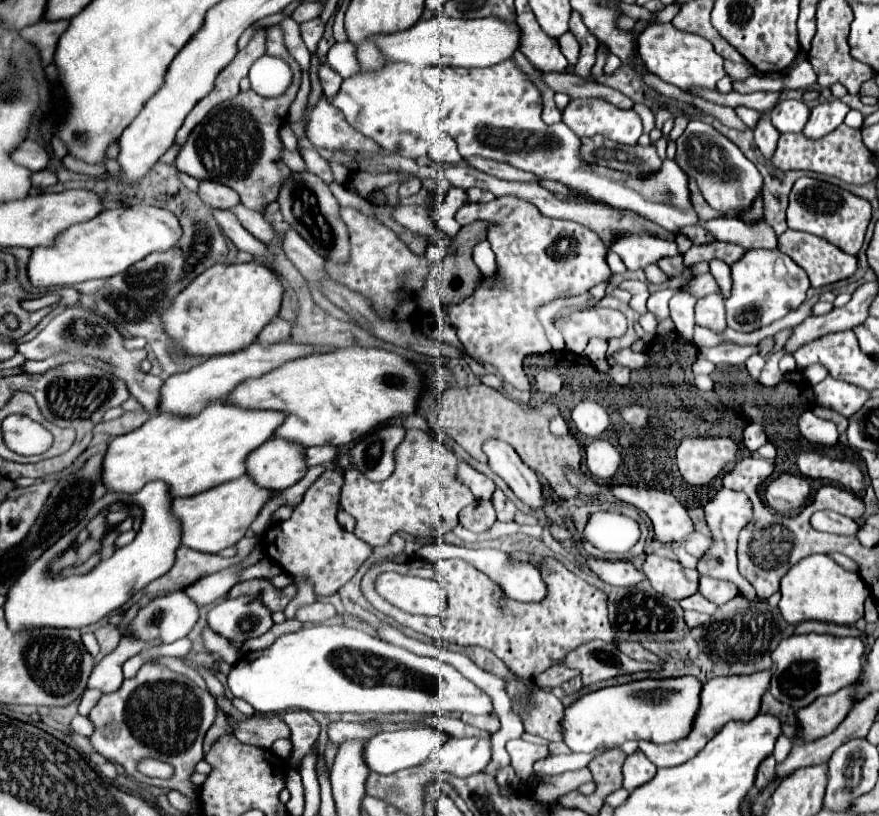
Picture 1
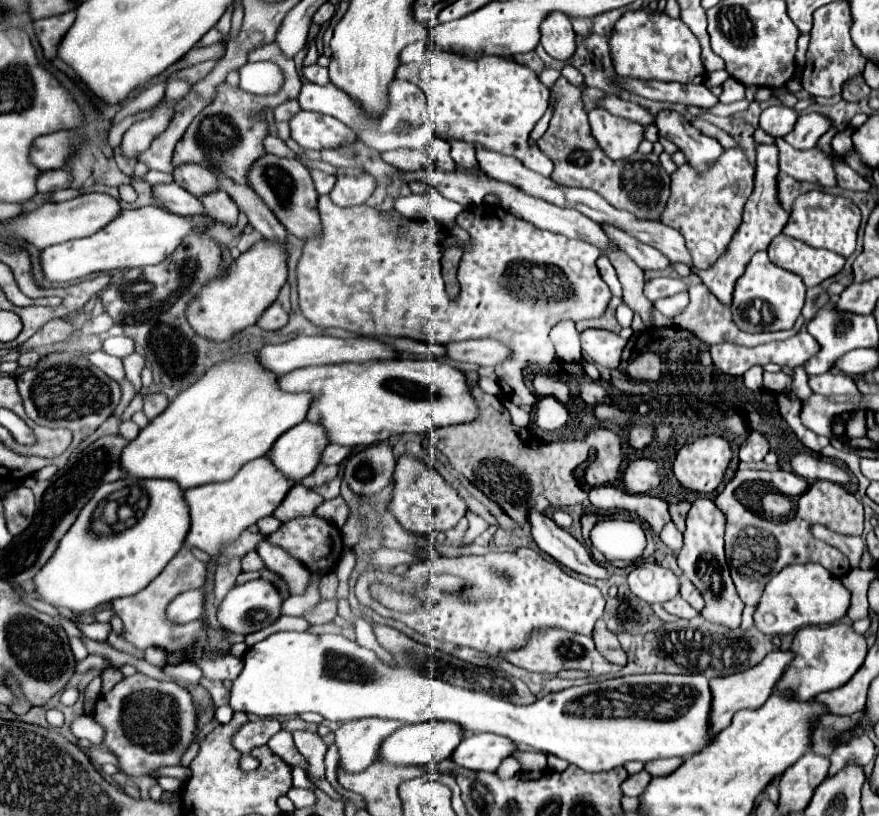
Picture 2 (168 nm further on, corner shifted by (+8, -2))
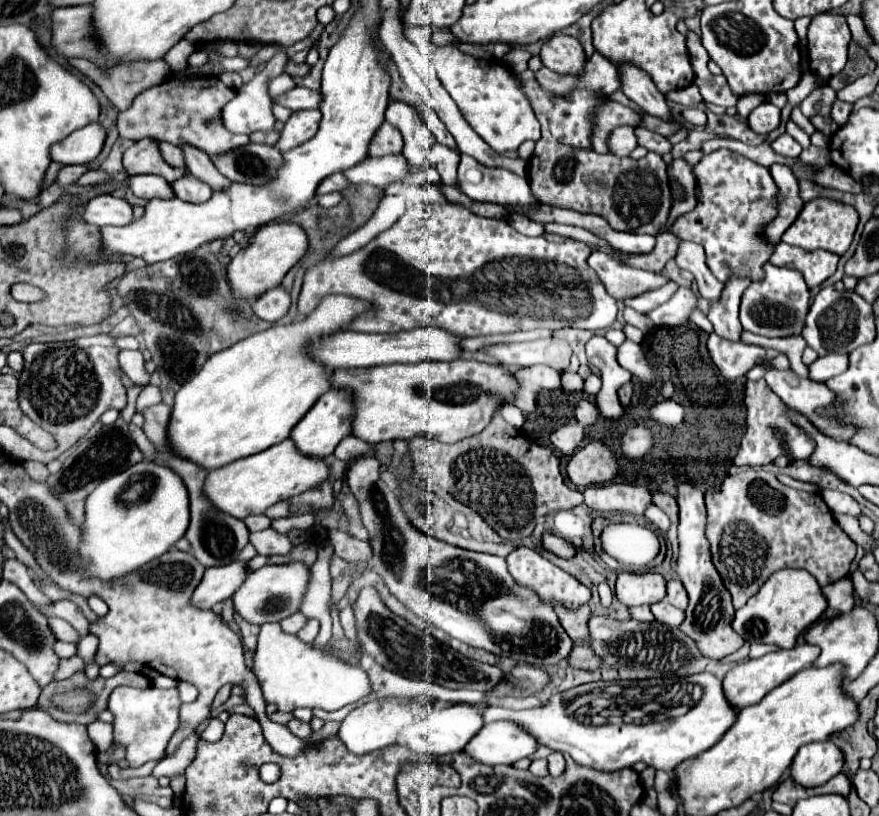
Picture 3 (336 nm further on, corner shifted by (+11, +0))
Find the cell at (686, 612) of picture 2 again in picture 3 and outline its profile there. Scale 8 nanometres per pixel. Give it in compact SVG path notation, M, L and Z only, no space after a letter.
M668 600L656 602L656 604L652 604L650 608L652 608L652 614L656 616L656 620L666 622L668 626L678 626L678 624L682 624L684 618L686 618L686 612L680 610L680 608L676 608L676 606L672 606Z

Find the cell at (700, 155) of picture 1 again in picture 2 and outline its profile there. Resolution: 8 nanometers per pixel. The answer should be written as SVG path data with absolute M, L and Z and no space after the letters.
M659 110L655 116L655 126L659 128L659 134L671 140L689 158L689 164L699 172L707 170L709 164L723 154L723 148L715 138L701 134L679 112Z

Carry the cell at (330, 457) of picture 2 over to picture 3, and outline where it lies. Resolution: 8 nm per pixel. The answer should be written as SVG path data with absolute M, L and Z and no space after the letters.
M346 436L346 438L336 446L334 456L336 456L338 460L346 460L346 462L350 462L350 460L354 460L354 458L358 458L358 456L370 452L370 450L372 450L372 444L362 442L360 438Z

